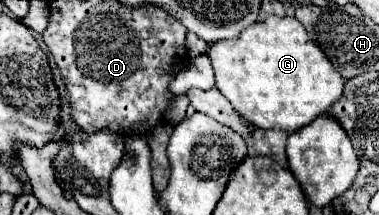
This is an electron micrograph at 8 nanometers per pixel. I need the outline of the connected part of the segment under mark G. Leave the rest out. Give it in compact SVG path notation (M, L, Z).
M270 16L264 22L256 22L242 30L240 38L236 40L214 42L208 48L208 56L216 72L216 88L230 100L234 110L264 130L274 128L294 132L324 114L344 90L344 78L334 70L326 54L322 54L322 50L310 42L304 26L290 16Z

